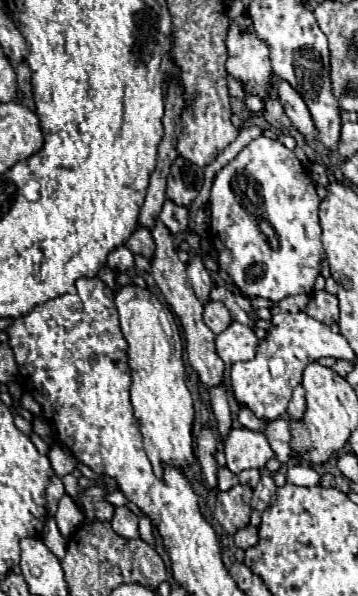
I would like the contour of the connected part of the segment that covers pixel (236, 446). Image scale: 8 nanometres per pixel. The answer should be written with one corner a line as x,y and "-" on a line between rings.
232,428
224,438
224,456
228,470
240,474
246,468
264,468
274,452
262,432

